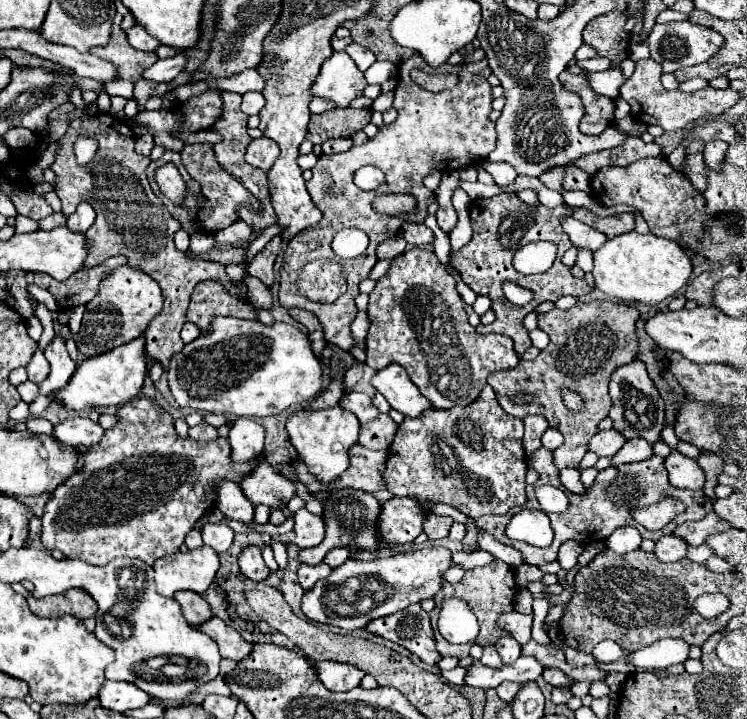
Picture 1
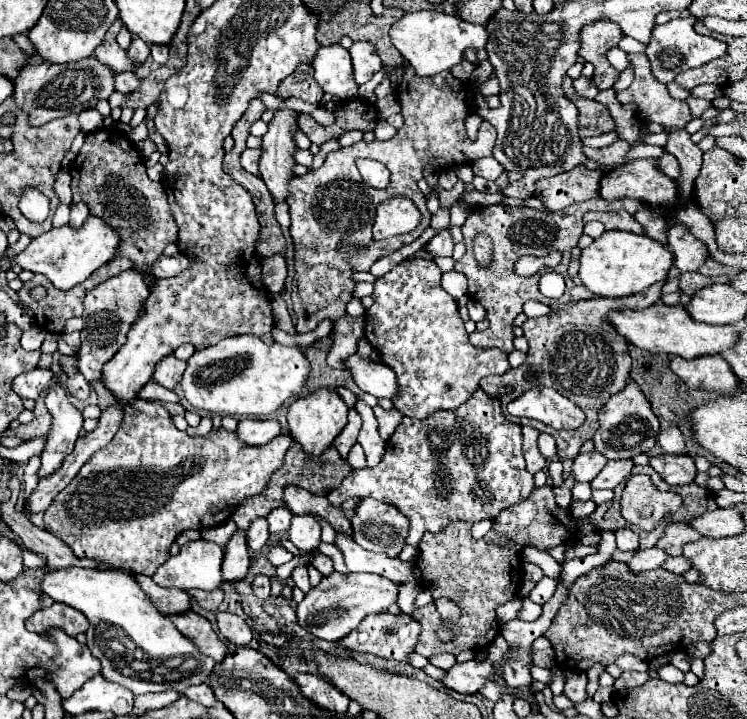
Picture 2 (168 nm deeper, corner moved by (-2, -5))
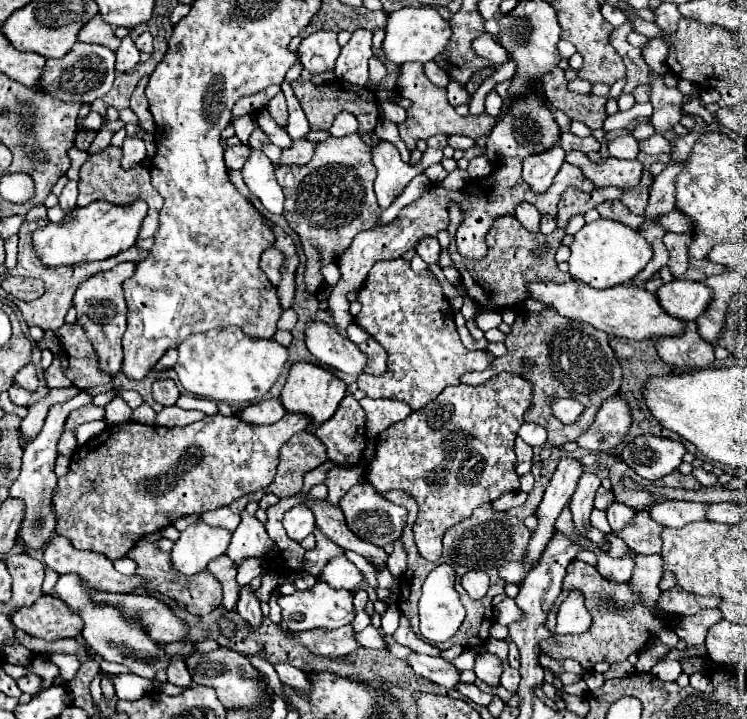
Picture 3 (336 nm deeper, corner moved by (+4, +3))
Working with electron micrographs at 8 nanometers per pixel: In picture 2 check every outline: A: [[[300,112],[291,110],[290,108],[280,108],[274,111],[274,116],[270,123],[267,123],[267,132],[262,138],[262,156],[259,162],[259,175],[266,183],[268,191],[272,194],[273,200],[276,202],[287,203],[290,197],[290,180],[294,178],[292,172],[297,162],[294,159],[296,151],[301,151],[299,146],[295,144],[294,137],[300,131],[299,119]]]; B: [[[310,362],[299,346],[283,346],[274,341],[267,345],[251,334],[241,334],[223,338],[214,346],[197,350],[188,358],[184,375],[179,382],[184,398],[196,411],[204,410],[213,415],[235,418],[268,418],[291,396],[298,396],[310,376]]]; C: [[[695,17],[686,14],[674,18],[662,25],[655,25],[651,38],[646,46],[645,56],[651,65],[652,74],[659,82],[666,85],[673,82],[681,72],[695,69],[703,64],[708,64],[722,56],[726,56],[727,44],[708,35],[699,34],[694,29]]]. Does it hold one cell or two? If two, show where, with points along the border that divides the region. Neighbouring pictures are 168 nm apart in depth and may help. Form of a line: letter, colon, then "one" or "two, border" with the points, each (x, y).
A: one
B: one
C: one

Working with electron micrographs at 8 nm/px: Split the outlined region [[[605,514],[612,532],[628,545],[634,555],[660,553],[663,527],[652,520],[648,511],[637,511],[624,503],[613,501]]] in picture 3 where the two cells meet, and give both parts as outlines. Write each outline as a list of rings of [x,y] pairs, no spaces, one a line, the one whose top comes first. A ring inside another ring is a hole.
[[[613,501],[605,511],[612,532],[618,532],[621,528],[627,527],[631,523],[635,511],[635,509],[629,508],[624,503]]]
[[[636,510],[631,523],[613,533],[628,545],[629,551],[632,551],[634,555],[649,555],[660,553],[662,530],[663,527],[652,520],[648,511]]]

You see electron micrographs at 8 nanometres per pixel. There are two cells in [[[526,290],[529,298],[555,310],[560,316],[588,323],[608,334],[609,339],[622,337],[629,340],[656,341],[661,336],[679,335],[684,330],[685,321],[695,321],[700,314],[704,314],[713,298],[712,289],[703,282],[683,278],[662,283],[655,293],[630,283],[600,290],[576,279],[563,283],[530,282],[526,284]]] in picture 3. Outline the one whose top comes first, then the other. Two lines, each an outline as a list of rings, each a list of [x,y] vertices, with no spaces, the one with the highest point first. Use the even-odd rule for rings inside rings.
[[[675,279],[655,292],[662,310],[678,320],[695,321],[711,304],[713,293],[703,282]]]
[[[576,279],[563,283],[535,281],[526,284],[526,290],[532,300],[555,310],[560,316],[592,325],[593,328],[608,334],[609,339],[622,337],[629,340],[656,341],[661,336],[679,335],[685,327],[684,320],[678,320],[662,310],[655,293],[638,288],[635,284],[626,283],[600,290]]]

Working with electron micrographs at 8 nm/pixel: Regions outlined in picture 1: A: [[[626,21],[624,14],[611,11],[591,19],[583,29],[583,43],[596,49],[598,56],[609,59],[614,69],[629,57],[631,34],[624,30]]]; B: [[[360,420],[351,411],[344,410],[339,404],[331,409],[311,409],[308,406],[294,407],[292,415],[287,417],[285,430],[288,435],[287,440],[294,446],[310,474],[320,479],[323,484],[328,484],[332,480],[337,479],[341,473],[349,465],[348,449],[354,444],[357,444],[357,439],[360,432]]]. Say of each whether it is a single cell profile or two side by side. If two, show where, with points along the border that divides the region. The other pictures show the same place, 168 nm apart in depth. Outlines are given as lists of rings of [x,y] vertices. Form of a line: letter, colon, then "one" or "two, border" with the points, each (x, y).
A: one
B: one

